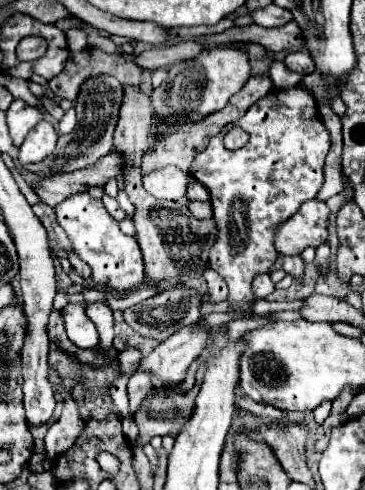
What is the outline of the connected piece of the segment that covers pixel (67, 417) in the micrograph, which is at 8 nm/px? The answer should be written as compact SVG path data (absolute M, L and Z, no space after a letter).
M65 395L63 413L59 421L51 423L45 435L45 451L49 459L57 459L65 451L69 451L77 441L77 437L83 433L83 429L85 429L85 421L79 417L75 401L69 395Z

